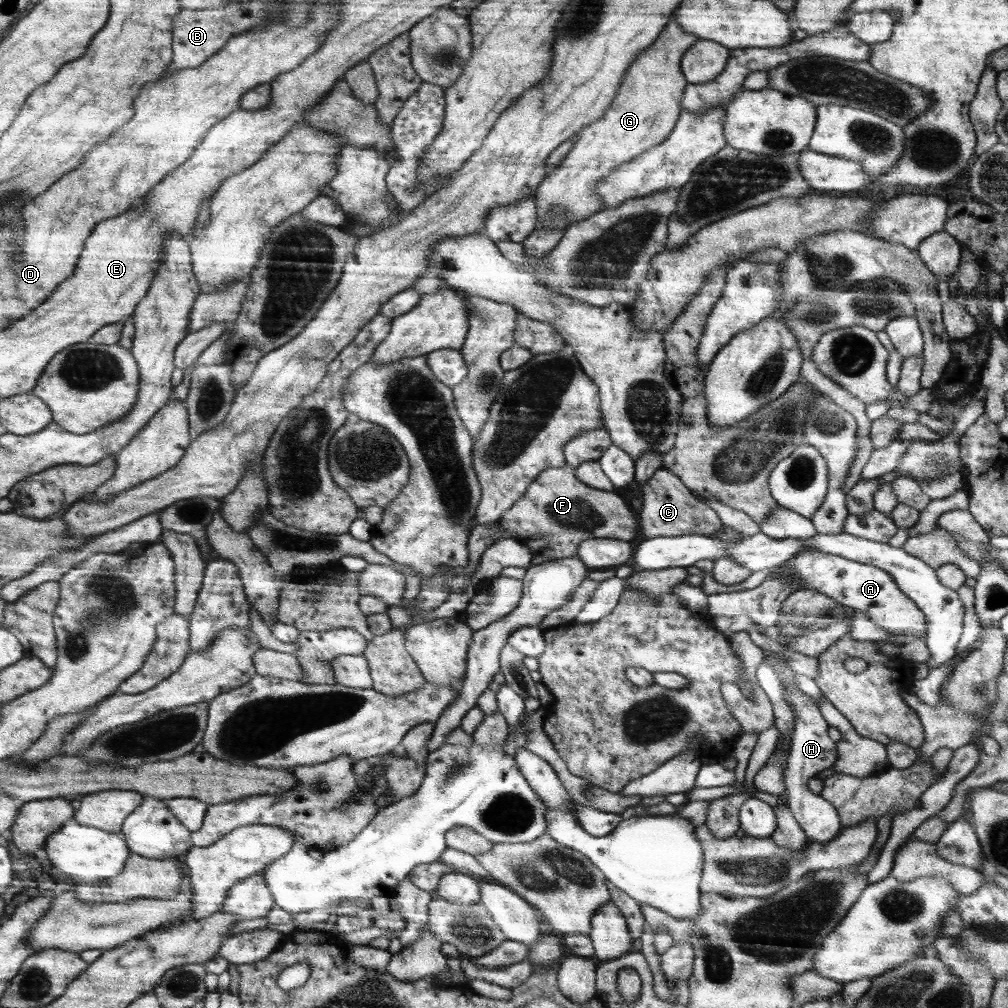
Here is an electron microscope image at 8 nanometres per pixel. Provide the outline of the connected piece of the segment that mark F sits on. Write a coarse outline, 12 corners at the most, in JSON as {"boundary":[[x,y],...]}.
{"boundary":[[572,465],[543,471],[499,518],[544,562],[636,520]]}

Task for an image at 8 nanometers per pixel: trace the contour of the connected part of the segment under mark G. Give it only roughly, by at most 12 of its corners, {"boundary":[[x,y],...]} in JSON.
{"boundary":[[671,20],[535,194],[540,228],[603,208],[596,185],[667,140],[700,39]]}

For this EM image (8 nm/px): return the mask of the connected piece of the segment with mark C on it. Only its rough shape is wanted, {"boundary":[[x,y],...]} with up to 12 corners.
{"boundary":[[661,467],[642,486],[640,536],[716,536],[711,506]]}

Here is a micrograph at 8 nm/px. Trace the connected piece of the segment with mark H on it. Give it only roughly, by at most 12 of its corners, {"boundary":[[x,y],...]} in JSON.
{"boundary":[[766,654],[793,704],[784,771],[787,806],[810,841],[843,829],[833,804],[808,788],[838,758],[818,705],[794,671]]}

